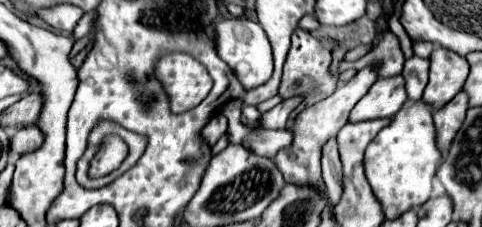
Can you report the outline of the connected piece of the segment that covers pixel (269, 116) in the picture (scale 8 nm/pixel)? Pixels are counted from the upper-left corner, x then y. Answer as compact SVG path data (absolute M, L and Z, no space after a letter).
M292 96L284 102L280 102L276 108L272 108L270 112L262 114L262 128L286 128L288 126L288 118L290 112L302 102L302 96Z

